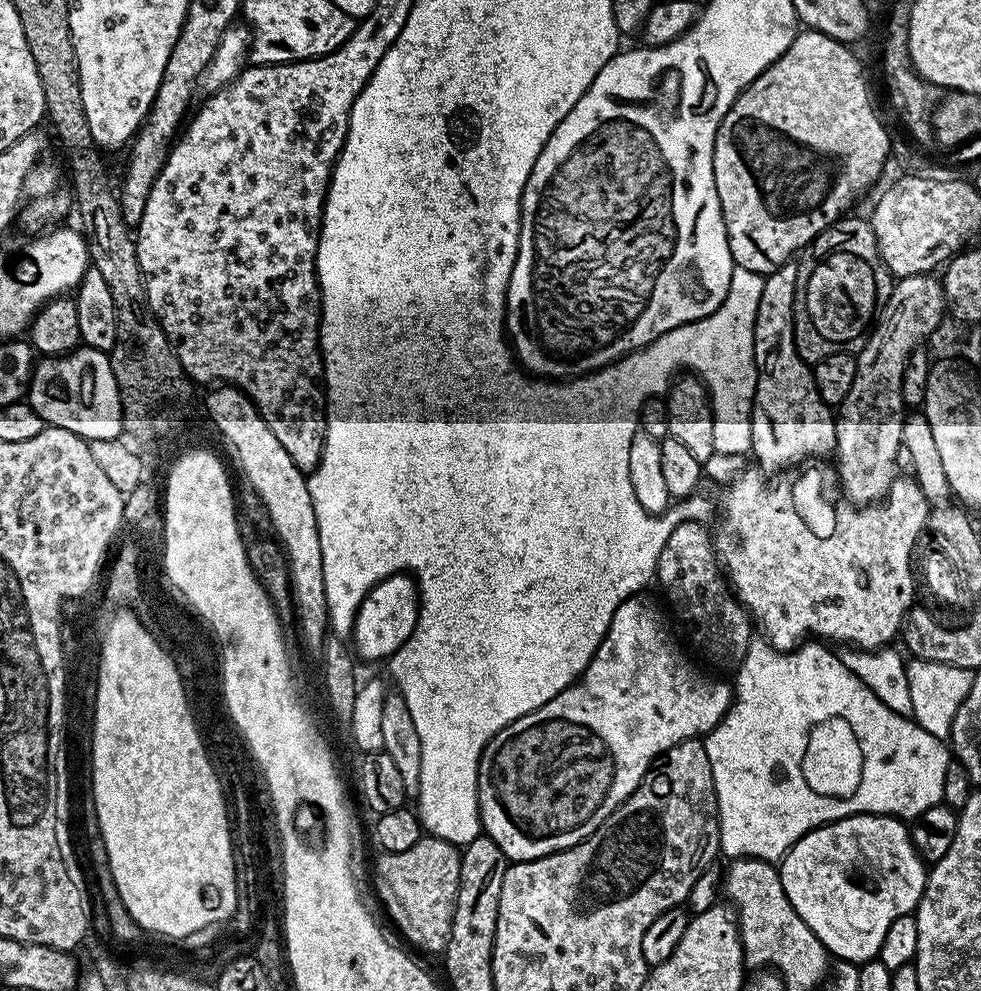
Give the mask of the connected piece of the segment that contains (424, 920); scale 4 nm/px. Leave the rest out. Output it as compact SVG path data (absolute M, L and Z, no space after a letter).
M424 834L410 850L377 855L376 892L397 930L424 952L440 954L448 945L460 889L460 853L457 845Z

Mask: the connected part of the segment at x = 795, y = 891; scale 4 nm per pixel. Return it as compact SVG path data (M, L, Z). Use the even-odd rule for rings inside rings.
M848 816L845 820L823 824L807 832L785 854L779 861L778 871L782 890L786 890L786 898L790 898L790 906L794 906L798 918L814 930L829 957L857 966L879 957L890 926L894 926L898 918L915 913L924 893L924 883L928 881L926 862L912 844L909 825L895 816Z

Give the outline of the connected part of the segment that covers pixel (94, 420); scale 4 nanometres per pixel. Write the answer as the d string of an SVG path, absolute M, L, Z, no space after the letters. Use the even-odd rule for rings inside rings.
M87 346L77 347L63 355L44 358L33 369L32 384L28 387L27 403L37 412L45 425L70 430L83 440L120 440L124 432L124 411L120 408L120 391L112 373L109 353Z

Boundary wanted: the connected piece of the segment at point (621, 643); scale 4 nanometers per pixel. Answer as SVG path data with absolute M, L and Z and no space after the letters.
M637 594L622 602L602 638L596 653L592 655L592 660L584 668L577 683L570 685L566 690L562 690L550 702L538 706L530 714L510 722L498 734L490 738L490 742L485 746L483 754L480 755L480 769L478 770L478 806L480 807L480 822L483 835L489 836L502 850L504 859L509 862L519 862L521 860L537 860L543 856L549 856L555 852L561 852L567 848L573 848L578 842L585 840L612 811L642 782L642 778L647 774L649 768L653 767L654 761L663 756L678 742L693 738L703 738L712 731L714 726L727 714L728 707L732 705L734 699L734 688L731 683L724 680L715 680L712 676L707 676L704 672L696 669L696 664L680 649L678 641L672 637L672 632L668 629L668 624L664 621L664 612L651 600L648 594Z

